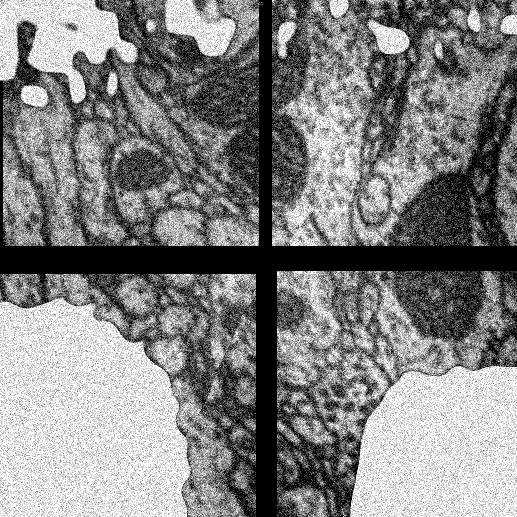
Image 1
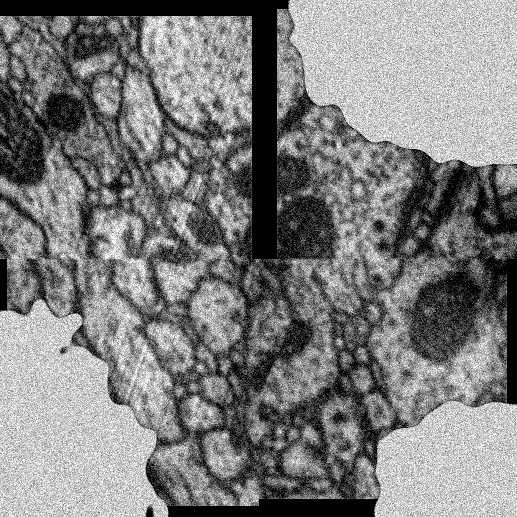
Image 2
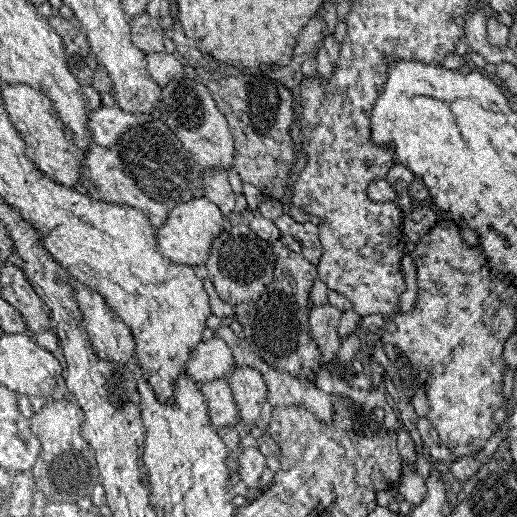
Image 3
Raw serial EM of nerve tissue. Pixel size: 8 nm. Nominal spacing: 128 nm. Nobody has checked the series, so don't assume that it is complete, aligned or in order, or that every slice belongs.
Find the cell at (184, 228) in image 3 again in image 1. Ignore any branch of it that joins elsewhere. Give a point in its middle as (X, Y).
(142, 173)

